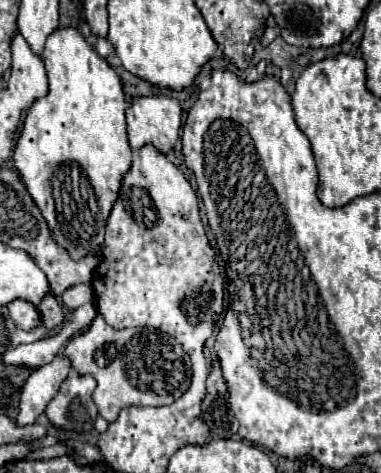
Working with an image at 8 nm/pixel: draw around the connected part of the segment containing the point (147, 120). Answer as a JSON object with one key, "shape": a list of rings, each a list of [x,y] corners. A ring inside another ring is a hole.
{"shape":[[[141,96],[141,98],[133,98],[131,106],[127,108],[127,134],[133,150],[139,150],[141,146],[151,144],[157,148],[157,152],[169,154],[179,140],[179,130],[181,130],[181,106],[179,106],[179,100],[175,98]]]}

